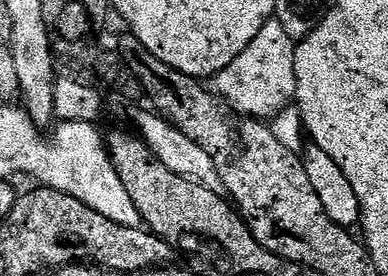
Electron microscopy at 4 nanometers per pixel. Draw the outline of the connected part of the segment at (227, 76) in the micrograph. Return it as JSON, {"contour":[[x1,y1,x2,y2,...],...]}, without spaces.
{"contour":[[276,17,269,19,263,25,259,37,255,37,255,41,251,41,251,45,247,45,247,49,243,49,243,53,239,53,239,57,235,57,231,65,227,65,227,69,217,74,216,94,238,115,262,121,271,120,296,100,296,52,297,43,291,37,287,37,287,29,283,29]]}

